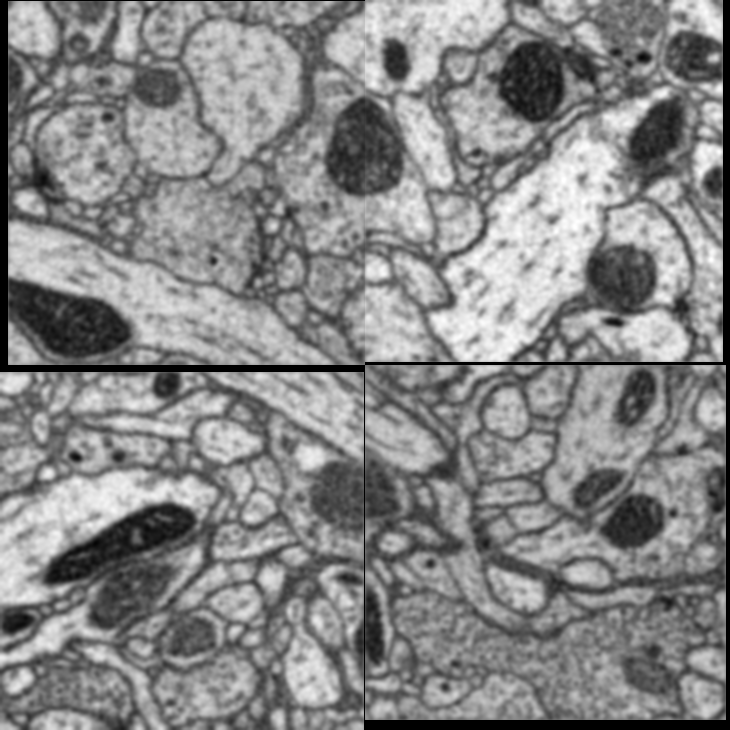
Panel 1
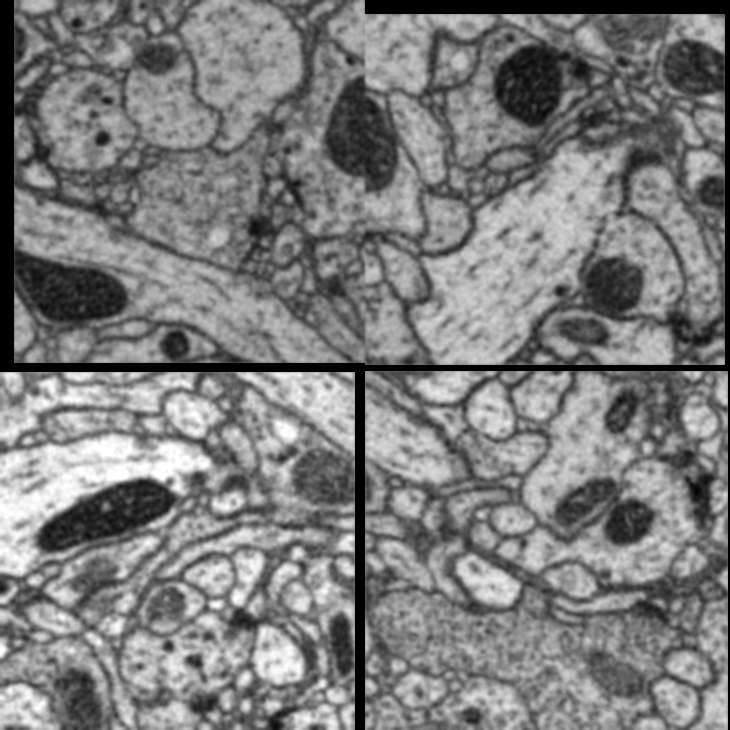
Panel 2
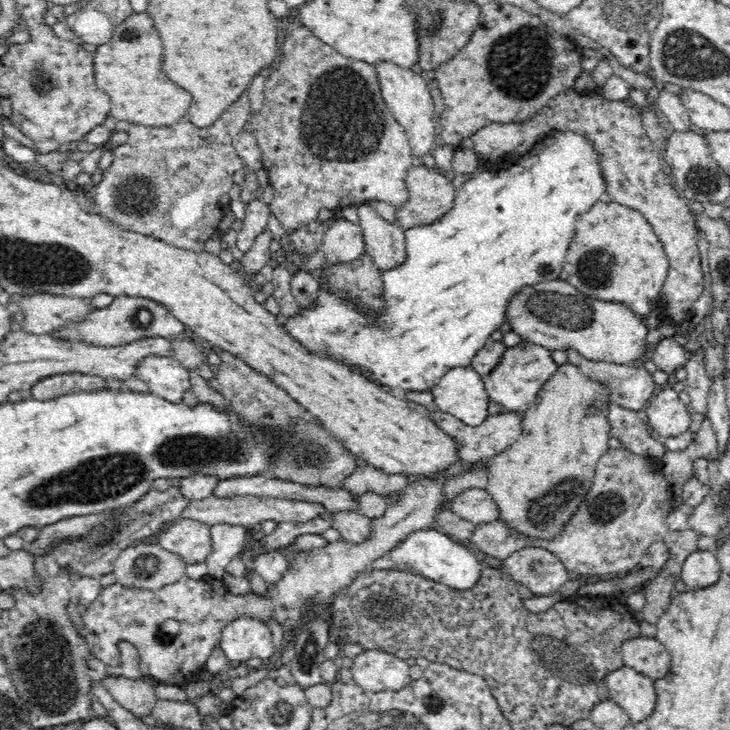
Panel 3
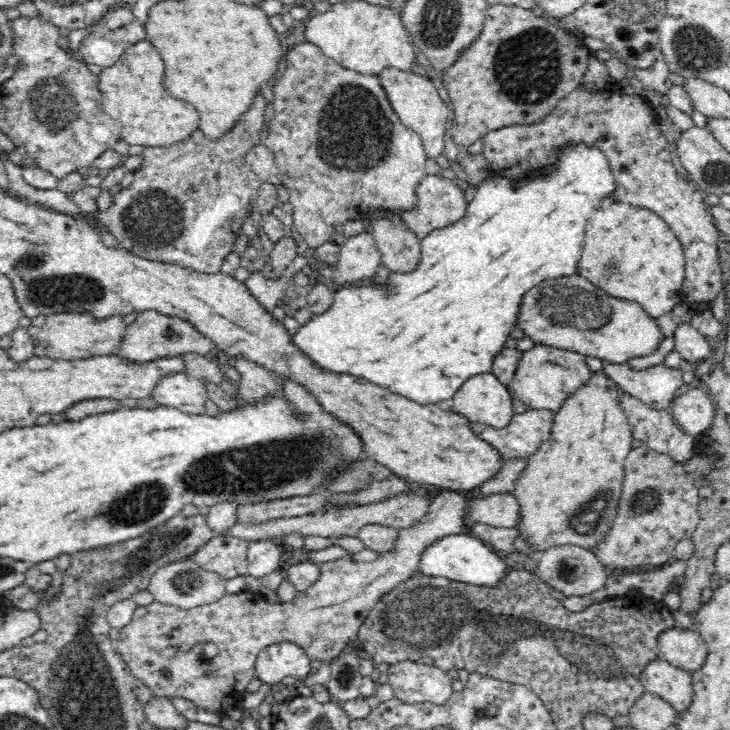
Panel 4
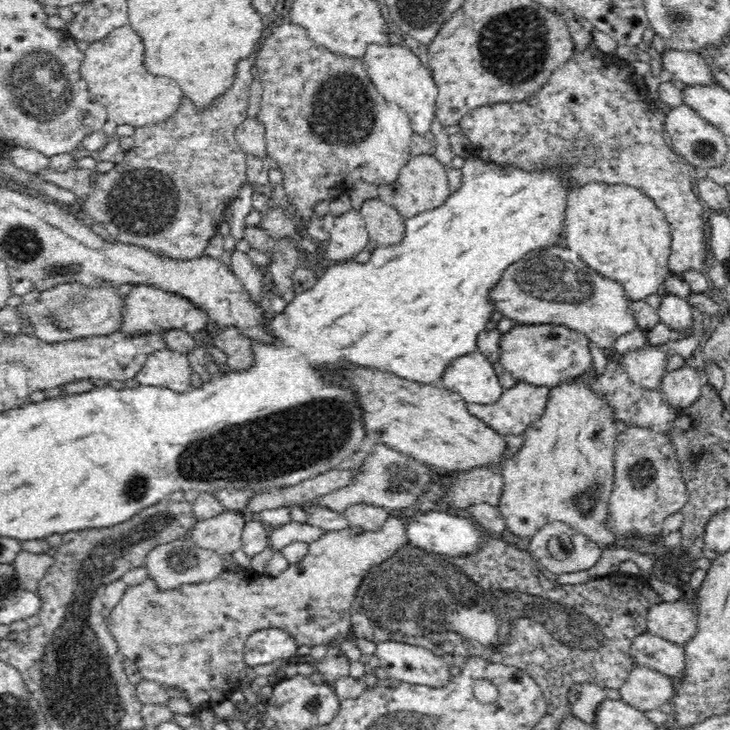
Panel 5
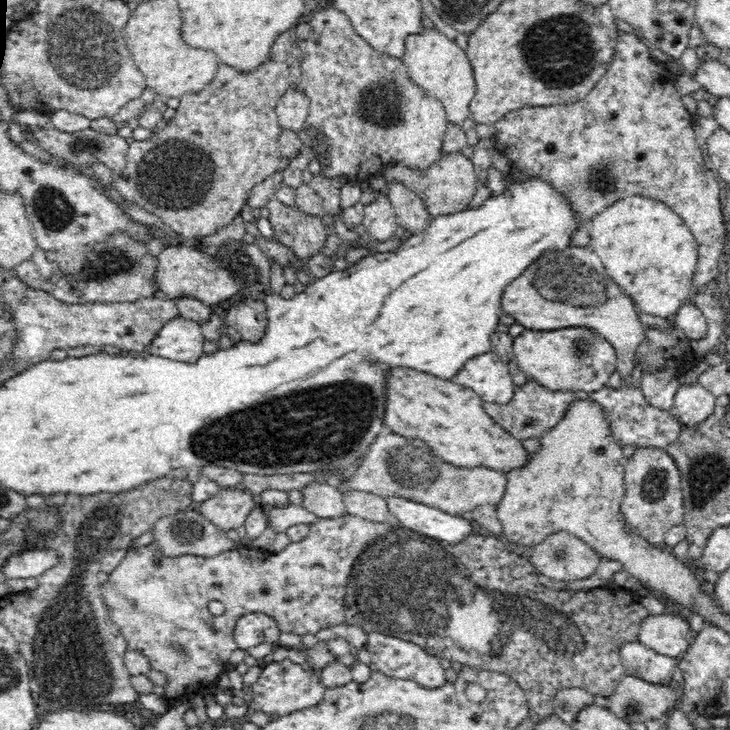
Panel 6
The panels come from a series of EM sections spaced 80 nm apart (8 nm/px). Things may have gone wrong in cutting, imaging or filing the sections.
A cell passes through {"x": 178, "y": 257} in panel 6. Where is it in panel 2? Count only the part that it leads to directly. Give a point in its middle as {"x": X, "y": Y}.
{"x": 167, "y": 346}

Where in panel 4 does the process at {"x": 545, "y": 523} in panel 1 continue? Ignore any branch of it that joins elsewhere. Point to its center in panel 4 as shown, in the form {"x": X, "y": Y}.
{"x": 497, "y": 510}

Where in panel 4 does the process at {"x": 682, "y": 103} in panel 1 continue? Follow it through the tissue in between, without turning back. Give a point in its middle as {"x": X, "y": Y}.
{"x": 425, "y": 338}

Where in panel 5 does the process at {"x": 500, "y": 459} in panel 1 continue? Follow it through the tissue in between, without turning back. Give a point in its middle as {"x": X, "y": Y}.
{"x": 519, "y": 408}

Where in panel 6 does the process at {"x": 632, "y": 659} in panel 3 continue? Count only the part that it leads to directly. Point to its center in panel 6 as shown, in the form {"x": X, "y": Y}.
{"x": 669, "y": 636}

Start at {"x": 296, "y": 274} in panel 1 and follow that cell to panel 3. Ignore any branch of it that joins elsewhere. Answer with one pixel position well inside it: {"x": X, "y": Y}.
{"x": 258, "y": 216}

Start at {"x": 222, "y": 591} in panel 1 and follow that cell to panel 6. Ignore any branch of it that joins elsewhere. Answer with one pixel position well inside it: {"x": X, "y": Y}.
{"x": 228, "y": 509}

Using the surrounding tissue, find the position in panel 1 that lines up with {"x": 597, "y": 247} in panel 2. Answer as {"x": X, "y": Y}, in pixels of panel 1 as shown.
{"x": 602, "y": 238}

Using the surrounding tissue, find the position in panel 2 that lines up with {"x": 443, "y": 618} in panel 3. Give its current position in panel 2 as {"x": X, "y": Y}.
{"x": 479, "y": 631}

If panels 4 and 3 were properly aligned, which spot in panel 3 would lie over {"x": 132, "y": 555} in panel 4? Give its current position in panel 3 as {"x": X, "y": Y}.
{"x": 98, "y": 529}

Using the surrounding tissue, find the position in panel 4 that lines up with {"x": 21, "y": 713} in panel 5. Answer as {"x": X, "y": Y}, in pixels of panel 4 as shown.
{"x": 27, "y": 729}

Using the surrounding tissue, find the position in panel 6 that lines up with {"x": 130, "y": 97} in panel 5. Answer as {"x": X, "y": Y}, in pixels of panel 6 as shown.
{"x": 173, "y": 70}

